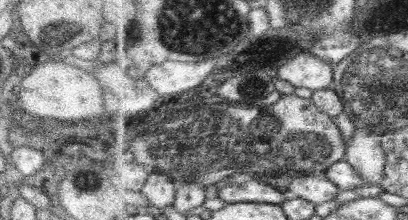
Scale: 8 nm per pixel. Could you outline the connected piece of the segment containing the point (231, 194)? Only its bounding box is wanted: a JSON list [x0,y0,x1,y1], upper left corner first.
[218,178,284,204]

